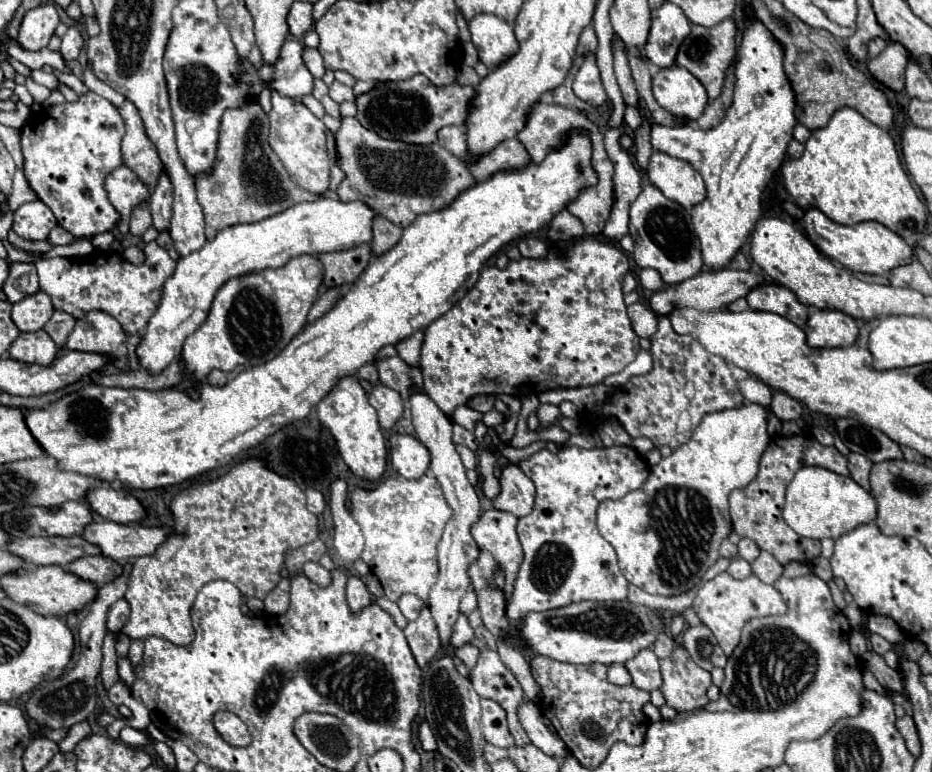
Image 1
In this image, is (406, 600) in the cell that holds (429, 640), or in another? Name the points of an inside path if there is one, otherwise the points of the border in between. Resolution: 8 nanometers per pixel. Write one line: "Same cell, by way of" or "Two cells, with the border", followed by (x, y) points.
Two cells, with the border (409, 621), (416, 620), (419, 617), (420, 611), (424, 608), (425, 604)

